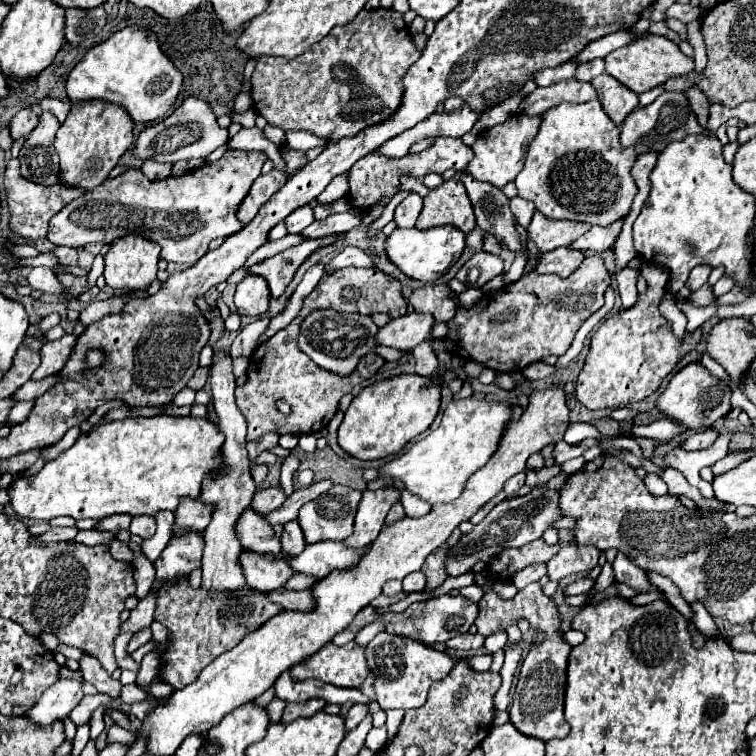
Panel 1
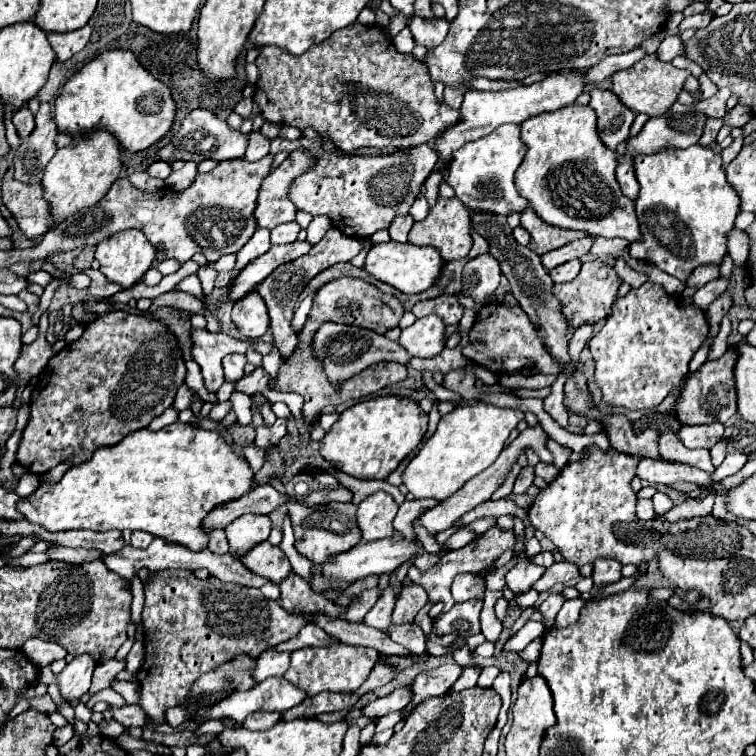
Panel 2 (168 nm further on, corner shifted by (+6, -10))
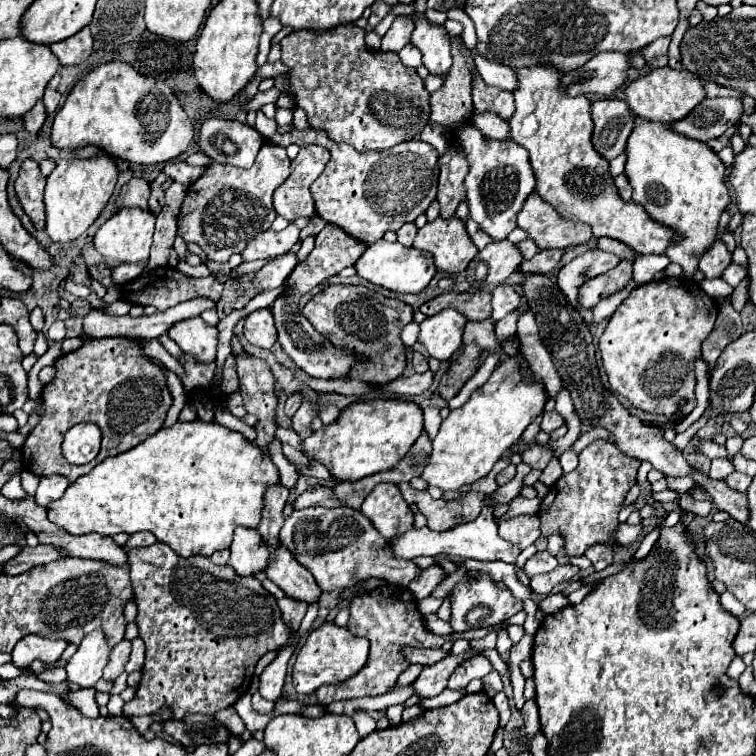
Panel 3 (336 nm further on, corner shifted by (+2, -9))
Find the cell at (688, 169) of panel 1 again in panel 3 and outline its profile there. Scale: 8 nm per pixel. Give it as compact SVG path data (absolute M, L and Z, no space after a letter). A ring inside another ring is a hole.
M635 117L635 127L627 139L627 163L625 163L625 175L633 187L633 201L643 205L645 211L659 223L673 227L683 239L675 245L671 245L667 249L667 257L671 259L671 263L679 263L685 271L687 277L693 275L693 271L697 269L697 261L699 255L705 253L705 249L709 249L709 245L713 245L713 241L717 239L717 225L719 225L719 217L721 213L727 209L731 197L729 197L729 189L723 181L725 175L725 165L723 161L717 157L717 153L713 149L709 149L705 143L689 139L677 131L673 131L669 125L663 123L655 123L655 121L645 121L641 117Z

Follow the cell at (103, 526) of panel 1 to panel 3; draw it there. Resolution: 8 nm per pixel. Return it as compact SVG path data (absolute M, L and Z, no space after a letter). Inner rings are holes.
M163 543L129 551L127 557L135 591L133 599L137 605L135 623L139 627L139 637L145 643L145 667L135 697L123 705L123 715L149 715L159 711L159 707L169 705L173 719L181 719L181 715L187 713L213 715L235 705L249 689L257 661L289 639L275 597L271 597L255 577L241 579L229 565L213 565L209 557L201 555L181 559Z

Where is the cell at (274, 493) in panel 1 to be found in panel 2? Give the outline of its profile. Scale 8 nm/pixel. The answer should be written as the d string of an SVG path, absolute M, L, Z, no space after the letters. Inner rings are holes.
M245 514L233 520L225 530L229 536L231 552L241 558L241 554L247 552L253 544L267 540L271 532L271 520L265 514Z

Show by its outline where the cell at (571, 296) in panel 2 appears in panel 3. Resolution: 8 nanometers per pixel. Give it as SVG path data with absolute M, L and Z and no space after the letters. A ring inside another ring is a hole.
M623 261L617 265L617 269L611 269L605 275L597 275L589 279L587 283L581 285L579 303L587 309L593 309L601 299L623 289L631 281L631 273L633 273L633 263Z

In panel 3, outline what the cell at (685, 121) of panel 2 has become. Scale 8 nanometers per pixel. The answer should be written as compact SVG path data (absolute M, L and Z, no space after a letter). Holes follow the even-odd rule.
M713 97L697 105L683 121L673 123L671 127L677 133L693 137L707 143L709 139L721 137L729 127L741 123L743 103L735 97Z

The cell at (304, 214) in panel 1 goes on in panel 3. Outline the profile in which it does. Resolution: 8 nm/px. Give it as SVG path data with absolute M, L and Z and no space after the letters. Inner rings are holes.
M289 225L283 231L263 231L255 239L247 243L243 249L243 261L255 261L255 259L273 259L277 255L289 253L291 247L299 241L299 227Z

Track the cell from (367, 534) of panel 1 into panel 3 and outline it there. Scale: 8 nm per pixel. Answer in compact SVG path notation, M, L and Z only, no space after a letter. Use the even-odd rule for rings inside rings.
M377 483L365 497L361 513L369 517L377 531L387 539L403 535L413 527L413 511L393 483Z

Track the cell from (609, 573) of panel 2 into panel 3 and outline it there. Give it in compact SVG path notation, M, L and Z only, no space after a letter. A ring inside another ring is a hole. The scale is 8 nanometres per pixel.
M597 543L585 551L585 557L593 563L595 571L603 571L613 561L613 549L607 543Z

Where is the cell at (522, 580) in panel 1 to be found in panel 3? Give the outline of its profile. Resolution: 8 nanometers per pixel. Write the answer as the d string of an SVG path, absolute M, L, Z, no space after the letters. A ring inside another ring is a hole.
M537 551L527 563L525 563L525 575L535 577L541 573L549 573L557 567L557 557L549 555L547 551Z

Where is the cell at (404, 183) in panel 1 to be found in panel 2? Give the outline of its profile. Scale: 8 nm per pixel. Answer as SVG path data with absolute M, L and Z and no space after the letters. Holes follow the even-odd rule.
M421 195L421 198L416 199L409 213L413 216L414 221L418 222L425 219L425 217L428 214L428 211L429 211L429 206L427 200L423 195Z

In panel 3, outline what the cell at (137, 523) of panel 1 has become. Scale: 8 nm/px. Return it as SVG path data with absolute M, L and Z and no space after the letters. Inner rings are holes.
M141 531L141 533L131 535L131 537L127 539L127 543L123 545L123 549L129 551L129 549L137 549L137 547L149 547L149 545L153 545L153 543L157 543L157 539L155 539L151 533Z

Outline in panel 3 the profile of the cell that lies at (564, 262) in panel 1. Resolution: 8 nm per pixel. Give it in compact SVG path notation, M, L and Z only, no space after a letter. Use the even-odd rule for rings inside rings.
M591 249L579 257L575 257L573 261L569 261L561 271L559 271L559 289L563 291L563 295L567 297L567 301L579 311L584 322L590 326L593 319L592 310L579 307L577 301L577 291L579 287L587 281L593 279L601 273L607 273L609 269L617 267L621 263L621 259L615 253L607 253L601 249Z

